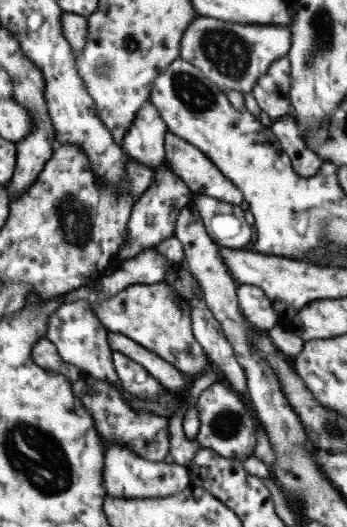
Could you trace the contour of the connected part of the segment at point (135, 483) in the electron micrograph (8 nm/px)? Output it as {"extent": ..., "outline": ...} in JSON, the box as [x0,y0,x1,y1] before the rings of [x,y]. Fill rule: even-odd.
{"extent":[102,442,191,498],"outline":[[[110,442],[103,453],[102,488],[106,496],[115,498],[165,497],[185,490],[191,485],[186,467],[165,461],[145,460],[137,456],[132,448],[120,442]]]}

